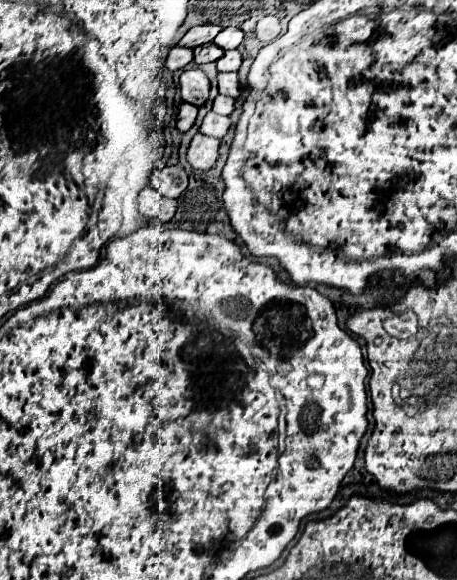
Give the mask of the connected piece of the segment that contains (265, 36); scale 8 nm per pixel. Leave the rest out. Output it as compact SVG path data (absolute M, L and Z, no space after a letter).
M265 16L257 22L257 28L255 28L255 36L261 40L261 42L271 42L279 36L281 32L281 26L279 26L279 18L277 16Z

